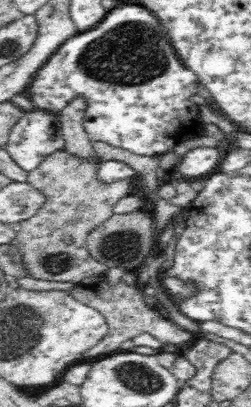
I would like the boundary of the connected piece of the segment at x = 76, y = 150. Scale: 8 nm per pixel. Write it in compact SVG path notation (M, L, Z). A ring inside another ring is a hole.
M76 98L67 106L57 115L60 132L64 138L63 150L82 159L95 158L94 147L84 130L86 100Z

